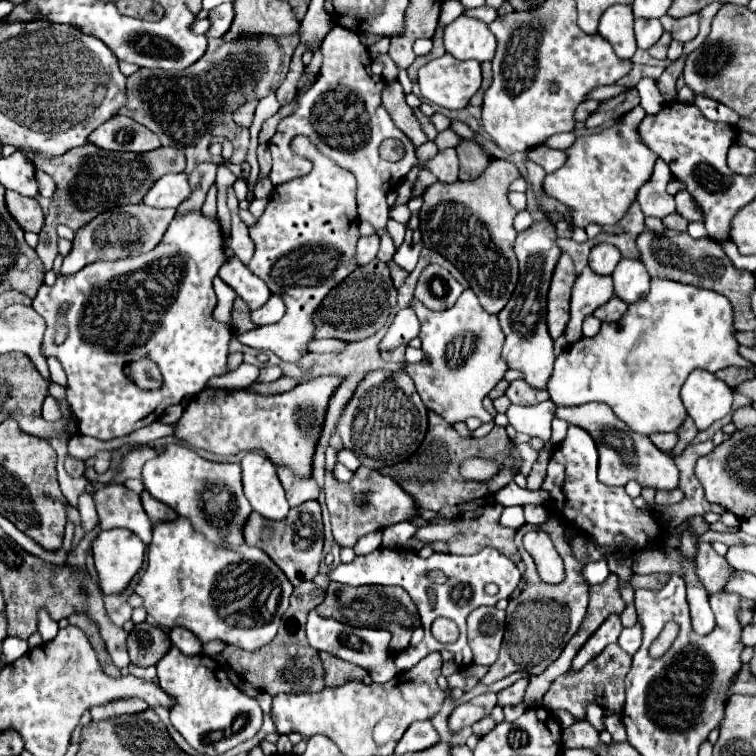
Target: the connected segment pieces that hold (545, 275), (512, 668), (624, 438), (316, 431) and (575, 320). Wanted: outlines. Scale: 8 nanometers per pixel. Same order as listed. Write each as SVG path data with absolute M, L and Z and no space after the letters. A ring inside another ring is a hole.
M544 220L532 224L528 230L518 234L514 242L514 254L520 264L520 280L508 304L498 314L500 328L506 334L506 342L502 348L502 358L510 368L520 370L524 380L534 388L546 388L548 376L552 376L554 366L554 342L548 336L546 326L546 294L550 288L552 272L560 258L560 248L556 248L556 232L554 222Z
M550 512L550 518L540 524L540 526L532 526L532 524L524 524L518 532L516 532L516 546L520 550L522 562L526 564L526 572L522 574L522 580L518 584L518 588L512 592L510 596L510 604L506 608L506 634L504 634L504 642L500 648L500 656L498 660L490 666L490 672L482 678L484 684L492 684L496 680L506 678L512 672L526 672L526 674L542 674L564 650L564 646L568 644L568 640L574 636L574 632L580 628L584 614L586 614L586 606L588 606L588 588L590 584L582 578L582 568L588 562L596 562L602 558L608 558L612 552L616 552L616 548L620 548L620 544L624 544L624 536L616 536L616 542L612 546L600 546L594 538L586 538L586 546L588 546L588 556L584 560L578 560L570 548L570 542L564 536L566 524L562 520L562 516L558 512ZM530 530L544 530L552 536L558 554L564 558L564 566L566 566L566 580L560 584L544 584L536 572L534 560L532 556L522 548L522 536Z
M598 402L582 404L576 408L556 408L556 416L566 420L568 424L582 426L596 442L598 454L600 454L600 466L598 466L598 480L608 486L626 486L630 480L636 480L642 488L654 488L654 490L674 490L678 488L678 468L674 464L674 458L670 454L660 452L648 436L640 436L636 432L630 432L622 420L616 420L616 414L606 406Z
M320 376L298 384L290 392L268 396L250 388L204 388L192 396L182 418L176 422L174 436L194 448L202 448L218 456L260 450L270 458L272 464L290 468L296 478L310 478L314 452L328 412L328 402L342 380L342 376Z
M588 266L576 278L572 286L572 306L570 306L570 322L566 326L564 338L568 344L574 344L582 338L582 322L586 316L592 316L596 308L606 304L614 296L614 286L610 276L600 276L592 272Z

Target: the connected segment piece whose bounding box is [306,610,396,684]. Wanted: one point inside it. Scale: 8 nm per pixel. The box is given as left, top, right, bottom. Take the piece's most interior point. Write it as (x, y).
(365, 647)

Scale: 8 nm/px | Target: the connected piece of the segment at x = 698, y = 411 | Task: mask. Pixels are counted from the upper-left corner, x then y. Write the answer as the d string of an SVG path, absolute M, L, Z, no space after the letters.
M694 370L682 386L682 402L698 430L710 428L732 410L732 390L714 374Z

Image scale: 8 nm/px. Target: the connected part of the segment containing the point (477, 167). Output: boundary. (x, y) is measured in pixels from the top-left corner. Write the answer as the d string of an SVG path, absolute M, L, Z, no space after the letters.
M462 140L462 144L456 150L458 150L458 158L460 158L458 178L460 180L476 180L486 170L490 160L484 156L480 146L470 140Z

